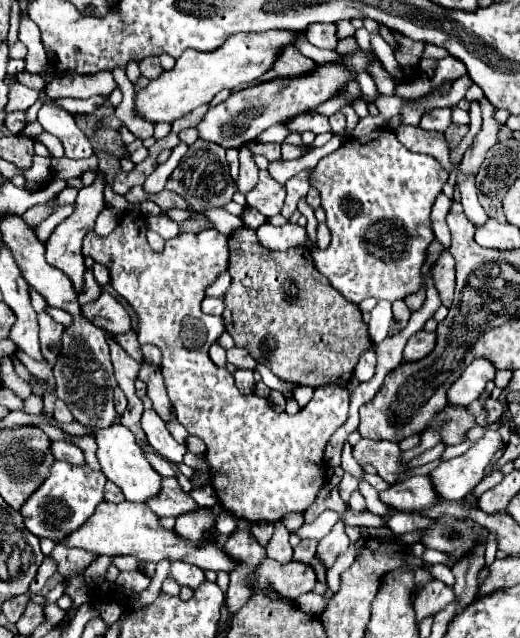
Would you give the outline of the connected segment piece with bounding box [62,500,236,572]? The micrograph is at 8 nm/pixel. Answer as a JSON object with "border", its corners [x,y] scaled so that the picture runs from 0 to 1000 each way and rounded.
{"border":[[[196,787],[188,793],[188,803],[181,803],[185,809],[173,812],[158,828],[154,834],[138,834],[127,846],[119,846],[123,856],[131,859],[162,859],[169,865],[181,865],[181,868],[208,868],[208,871],[231,871],[231,868],[254,868],[262,871],[269,881],[308,881],[315,875],[323,875],[327,881],[338,881],[338,878],[350,878],[350,881],[362,881],[362,884],[373,884],[388,893],[412,893],[412,897],[446,897],[454,890],[454,878],[446,878],[415,850],[392,850],[388,856],[385,853],[373,853],[350,840],[338,837],[338,831],[319,831],[308,824],[308,812],[281,793],[281,790],[250,790],[250,787],[231,787],[231,790],[215,790],[215,787]]]}

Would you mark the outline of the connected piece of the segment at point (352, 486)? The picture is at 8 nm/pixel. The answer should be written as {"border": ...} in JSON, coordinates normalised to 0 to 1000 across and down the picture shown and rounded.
{"border":[[[662,743],[658,755],[650,759],[650,768],[654,768],[654,777],[658,777],[662,787],[669,787],[673,774],[688,765],[688,755],[692,755],[692,749],[685,749],[685,746],[677,746],[677,743]]]}

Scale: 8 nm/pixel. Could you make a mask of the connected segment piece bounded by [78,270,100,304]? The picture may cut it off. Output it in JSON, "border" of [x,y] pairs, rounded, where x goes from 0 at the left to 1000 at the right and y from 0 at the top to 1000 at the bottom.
{"border":[[[165,423],[165,458],[158,458],[158,464],[154,464],[150,473],[162,476],[162,473],[173,473],[173,470],[185,470],[188,455],[192,455],[192,448],[185,445],[185,439],[177,433],[177,423]]]}

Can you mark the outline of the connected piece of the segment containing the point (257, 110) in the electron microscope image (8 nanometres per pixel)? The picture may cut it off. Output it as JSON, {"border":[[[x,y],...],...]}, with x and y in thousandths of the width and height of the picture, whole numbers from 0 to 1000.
{"border":[[[619,103],[619,119],[581,119],[581,125],[523,125],[450,144],[435,160],[396,176],[388,194],[377,197],[381,216],[415,223],[427,232],[462,232],[477,223],[488,223],[515,197],[635,157],[658,135],[658,125],[677,125],[677,116],[662,103]]]}

